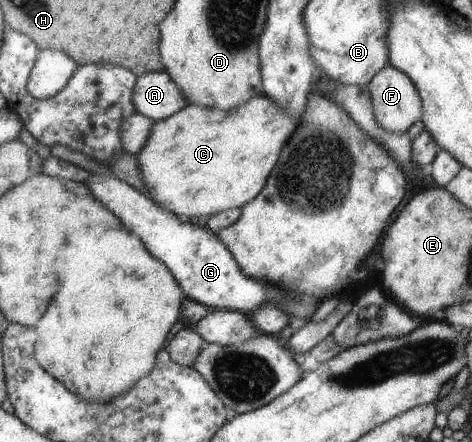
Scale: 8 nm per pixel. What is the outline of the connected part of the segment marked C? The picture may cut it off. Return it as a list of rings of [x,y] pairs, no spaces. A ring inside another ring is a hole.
[[[255,93],[247,105],[219,111],[199,105],[186,104],[180,111],[152,123],[149,136],[135,154],[137,169],[151,201],[182,221],[196,218],[196,225],[205,227],[209,217],[241,208],[259,194],[277,162],[280,150],[301,123],[301,115],[289,115],[263,93]]]

